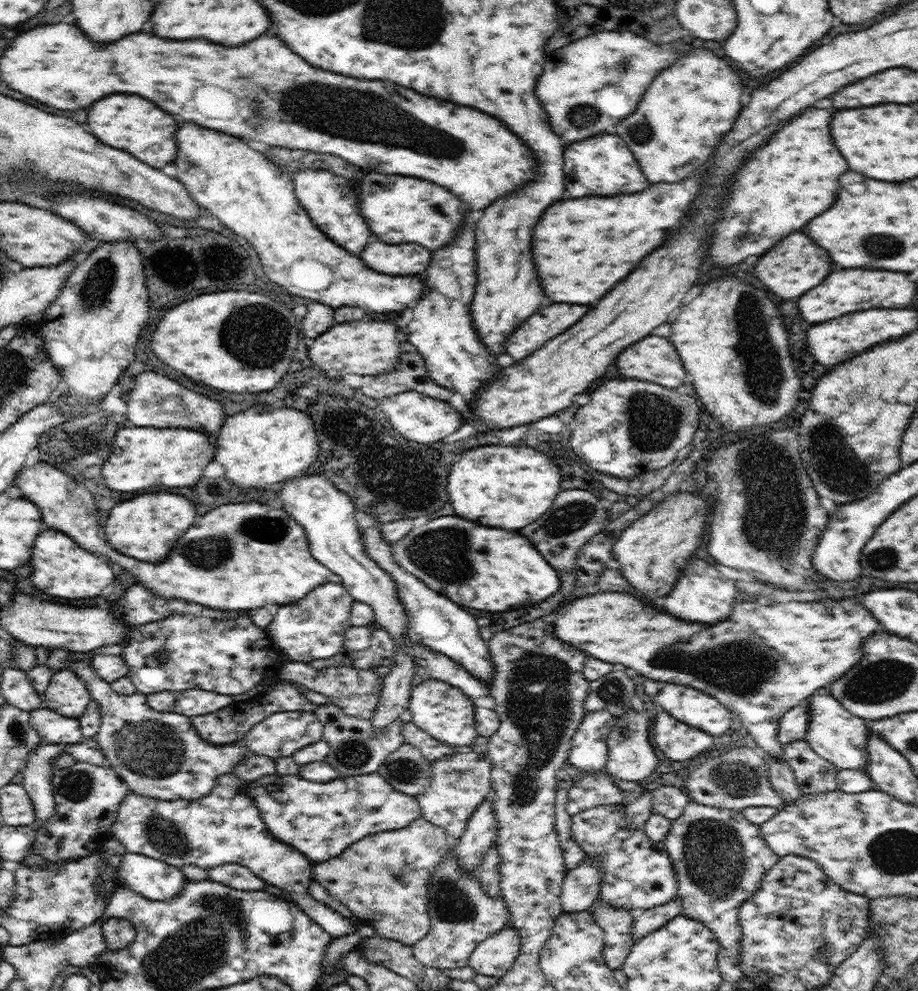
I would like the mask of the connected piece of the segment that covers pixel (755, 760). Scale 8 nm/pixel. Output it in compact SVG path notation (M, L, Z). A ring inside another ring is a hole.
M746 746L730 749L719 757L714 753L706 762L690 772L684 790L692 795L694 801L706 806L729 808L736 811L741 811L749 806L771 806L778 809L783 805L783 801L780 800L779 794L774 791L768 776L766 776L767 765L768 762L760 754Z

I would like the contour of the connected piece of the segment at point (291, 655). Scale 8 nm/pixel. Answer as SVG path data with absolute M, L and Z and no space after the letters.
M336 578L325 582L308 592L298 604L280 606L273 620L266 627L271 640L291 662L310 663L312 660L326 660L344 650L344 631L351 627L351 606L353 596Z

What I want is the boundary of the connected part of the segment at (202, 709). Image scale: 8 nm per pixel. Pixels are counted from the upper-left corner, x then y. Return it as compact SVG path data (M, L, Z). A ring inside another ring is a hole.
M201 689L180 691L176 696L174 712L186 717L208 715L233 703L231 696Z

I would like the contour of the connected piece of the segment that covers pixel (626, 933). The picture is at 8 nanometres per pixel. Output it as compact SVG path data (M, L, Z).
M600 903L591 911L594 921L605 934L603 955L606 964L612 970L621 968L637 941L633 937L633 910Z

